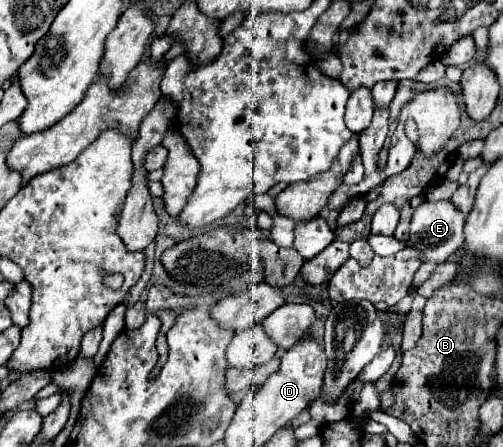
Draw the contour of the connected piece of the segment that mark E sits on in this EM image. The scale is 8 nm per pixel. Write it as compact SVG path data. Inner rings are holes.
M443 200L443 202L423 202L411 218L411 228L409 228L409 242L411 246L415 246L417 250L421 250L421 266L413 278L413 286L421 286L429 274L433 272L433 266L437 266L437 262L445 262L453 252L459 250L459 246L463 244L463 226L465 226L465 214L461 214L457 210L457 206L453 206L451 200Z

